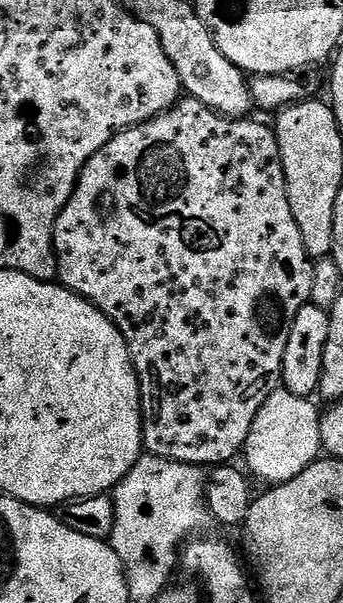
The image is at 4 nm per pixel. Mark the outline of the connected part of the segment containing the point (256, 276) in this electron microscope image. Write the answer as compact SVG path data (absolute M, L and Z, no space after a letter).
M180 99L178 104L168 108L160 116L154 116L151 120L138 124L136 128L127 128L123 132L117 133L107 145L101 150L97 150L97 154L93 154L93 158L89 158L89 162L83 167L83 172L79 175L79 182L75 187L75 193L71 195L65 210L61 210L61 214L55 223L55 261L59 267L58 283L69 289L73 294L85 298L93 306L97 306L97 310L101 310L101 314L109 317L117 326L117 330L121 330L121 334L129 346L129 354L139 383L141 414L143 415L143 447L150 455L160 456L162 460L200 466L208 466L207 464L211 464L210 466L227 466L234 461L231 459L235 455L238 457L242 453L249 438L249 430L253 426L253 418L257 418L257 410L261 410L261 406L265 406L269 394L273 394L282 385L283 359L285 358L285 346L289 346L289 330L293 326L297 314L312 299L311 291L315 288L315 272L311 269L313 261L307 255L305 242L301 242L301 230L297 230L297 222L293 222L293 210L289 210L287 183L285 182L281 150L275 137L275 129L268 125L266 128L265 125L258 124L257 121L251 119L222 116L209 106L205 106L200 100Z

